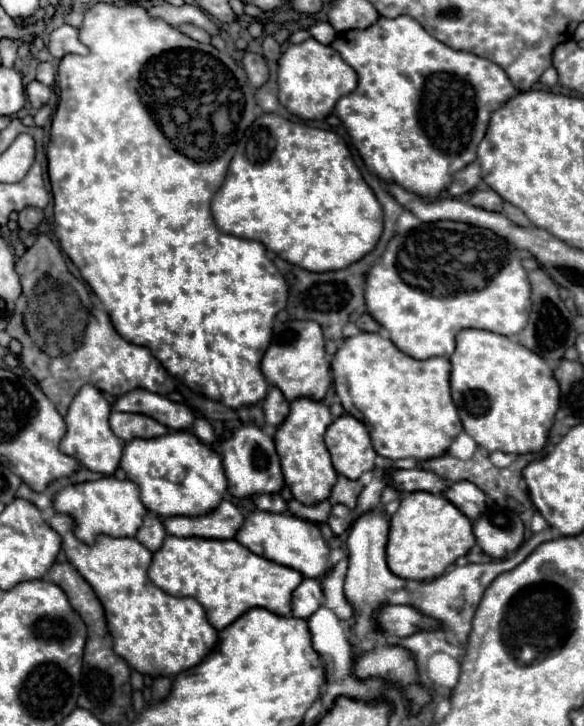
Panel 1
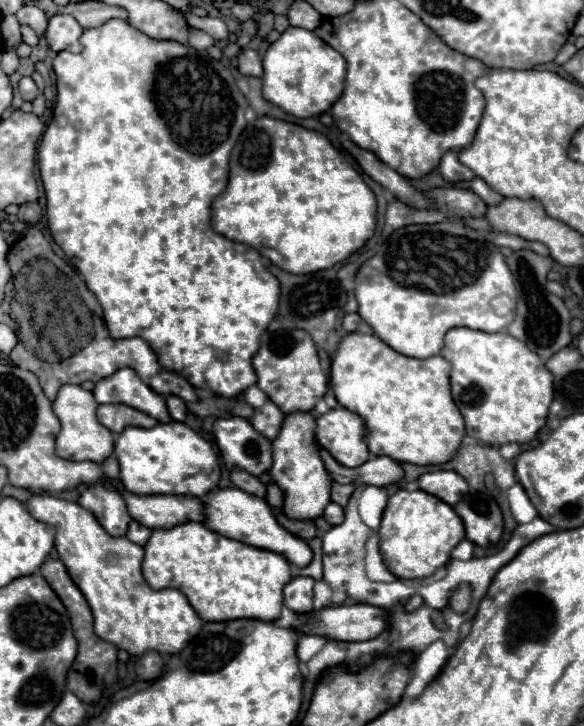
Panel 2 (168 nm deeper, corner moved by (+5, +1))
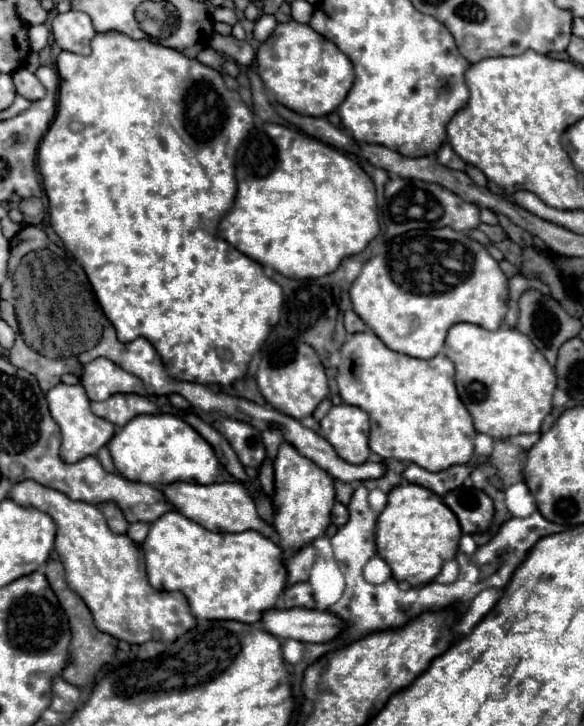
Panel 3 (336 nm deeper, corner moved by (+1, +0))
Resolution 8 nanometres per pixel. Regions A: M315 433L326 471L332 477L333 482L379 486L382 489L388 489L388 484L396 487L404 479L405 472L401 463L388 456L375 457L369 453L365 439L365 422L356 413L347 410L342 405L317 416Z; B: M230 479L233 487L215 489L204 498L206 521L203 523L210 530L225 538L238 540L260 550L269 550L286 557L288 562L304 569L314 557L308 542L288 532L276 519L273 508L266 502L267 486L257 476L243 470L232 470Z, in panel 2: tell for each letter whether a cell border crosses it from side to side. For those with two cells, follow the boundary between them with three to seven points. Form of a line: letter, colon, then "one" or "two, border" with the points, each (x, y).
A: two, border (321, 450), (324, 448), (337, 462), (346, 467), (359, 466), (372, 456)
B: two, border (233, 487), (249, 493), (264, 499)

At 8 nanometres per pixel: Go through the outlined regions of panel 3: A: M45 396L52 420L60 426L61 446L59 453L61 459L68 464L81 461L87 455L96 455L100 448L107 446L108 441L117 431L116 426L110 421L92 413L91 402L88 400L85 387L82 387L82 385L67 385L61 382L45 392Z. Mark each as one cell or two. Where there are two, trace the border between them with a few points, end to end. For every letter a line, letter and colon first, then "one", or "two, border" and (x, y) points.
A: one

